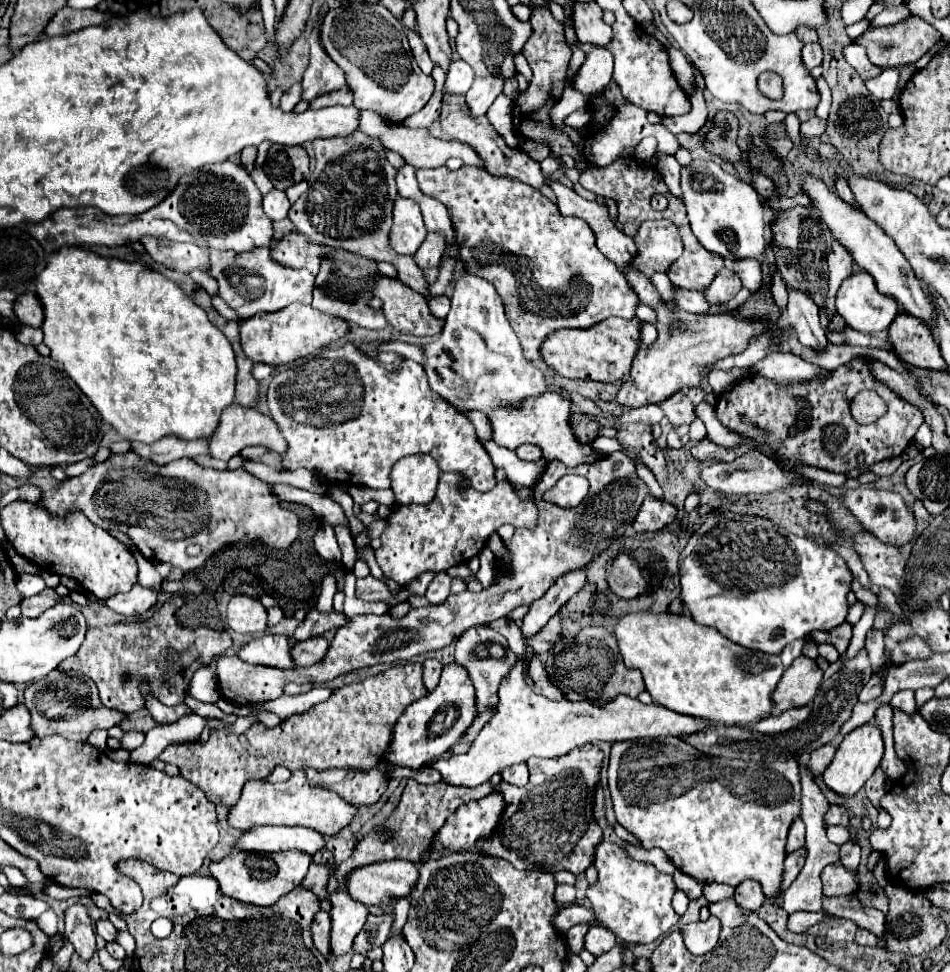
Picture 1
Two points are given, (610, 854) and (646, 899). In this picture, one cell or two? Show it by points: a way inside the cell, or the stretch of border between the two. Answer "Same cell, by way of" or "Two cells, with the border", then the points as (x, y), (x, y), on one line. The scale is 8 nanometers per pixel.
Same cell, by way of (617, 883)

